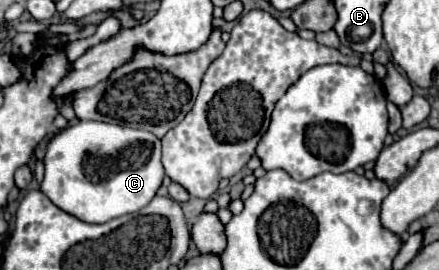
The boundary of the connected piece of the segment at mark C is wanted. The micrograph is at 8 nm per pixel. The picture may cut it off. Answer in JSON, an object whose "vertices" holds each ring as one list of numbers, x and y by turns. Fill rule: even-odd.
{"vertices":[[78,122,60,130,46,146,42,194,66,214,102,224,146,206,162,184,164,168,160,162,160,140,138,128,108,122]]}

